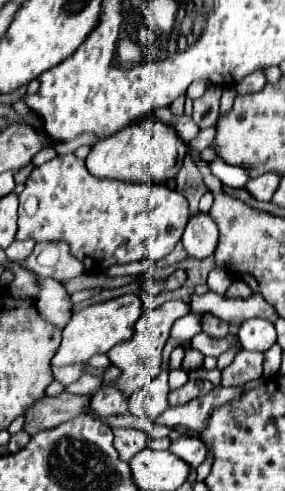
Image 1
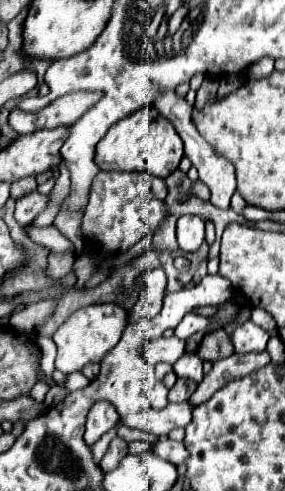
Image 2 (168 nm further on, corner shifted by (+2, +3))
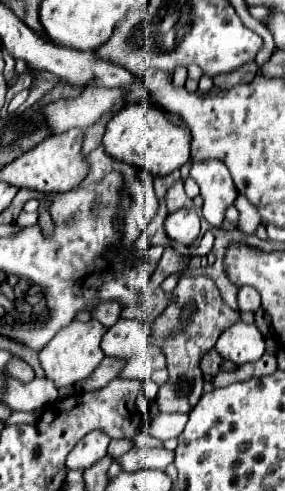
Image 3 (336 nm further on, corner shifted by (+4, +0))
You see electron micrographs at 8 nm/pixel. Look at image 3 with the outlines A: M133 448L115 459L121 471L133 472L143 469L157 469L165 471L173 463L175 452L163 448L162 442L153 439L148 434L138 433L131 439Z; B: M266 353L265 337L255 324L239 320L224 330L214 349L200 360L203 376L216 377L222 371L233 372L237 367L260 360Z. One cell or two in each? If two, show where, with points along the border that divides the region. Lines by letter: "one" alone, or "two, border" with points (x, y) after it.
A: two, border (133, 447), (147, 448), (161, 447)
B: two, border (214, 349), (225, 359), (229, 359), (237, 366)

